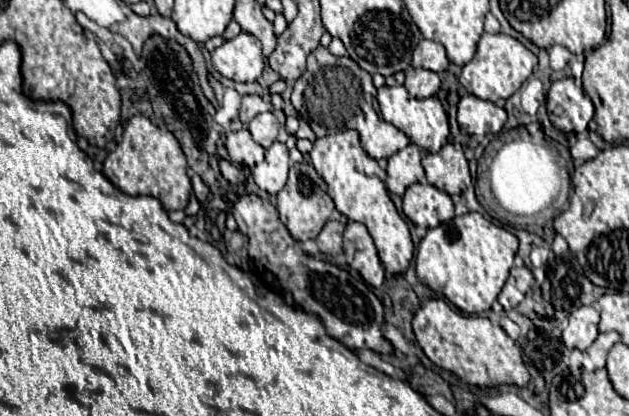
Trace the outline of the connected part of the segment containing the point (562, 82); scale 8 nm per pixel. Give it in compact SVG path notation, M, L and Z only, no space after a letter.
M562 77L552 83L546 97L546 110L556 129L576 133L587 130L595 112L590 97L572 77Z

